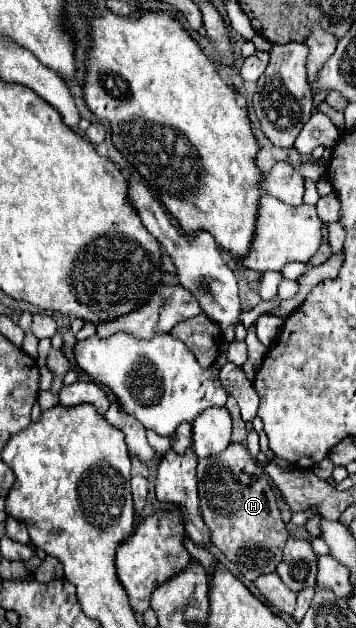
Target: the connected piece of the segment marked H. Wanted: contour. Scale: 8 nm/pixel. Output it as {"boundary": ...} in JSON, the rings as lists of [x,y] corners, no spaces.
{"boundary":[[[230,443],[222,457],[200,459],[198,489],[200,511],[212,531],[212,543],[238,567],[240,575],[248,581],[256,581],[264,573],[274,573],[282,561],[288,531],[280,519],[272,481],[250,457],[248,449],[242,443]]]}

